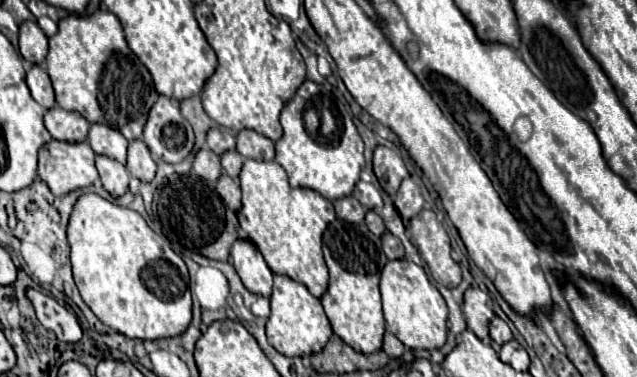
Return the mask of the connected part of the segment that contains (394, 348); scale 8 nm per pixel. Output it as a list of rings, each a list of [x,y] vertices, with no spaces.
[[[390,331],[384,333],[384,345],[382,345],[382,349],[384,349],[390,357],[394,357],[394,359],[404,353],[404,345],[402,345]]]

